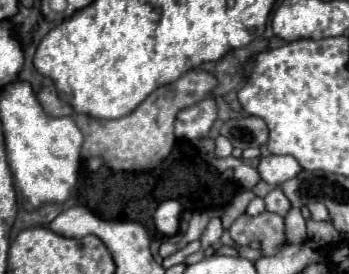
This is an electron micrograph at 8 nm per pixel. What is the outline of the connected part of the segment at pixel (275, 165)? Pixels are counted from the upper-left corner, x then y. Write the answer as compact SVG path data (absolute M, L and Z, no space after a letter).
M270 154L266 158L260 158L258 172L260 172L260 178L268 182L270 186L280 186L284 180L298 176L302 168L294 156L272 156Z

